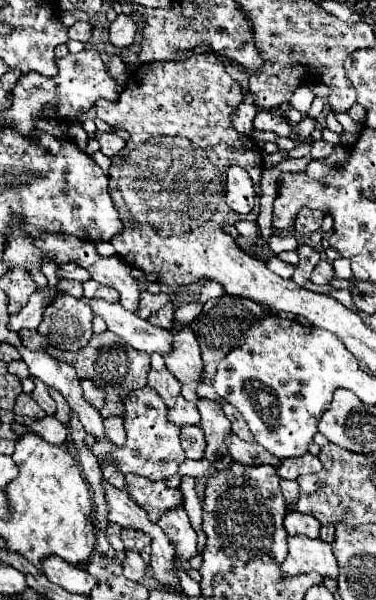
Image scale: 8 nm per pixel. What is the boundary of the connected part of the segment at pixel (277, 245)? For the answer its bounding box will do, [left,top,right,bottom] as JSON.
[268,231,298,255]

